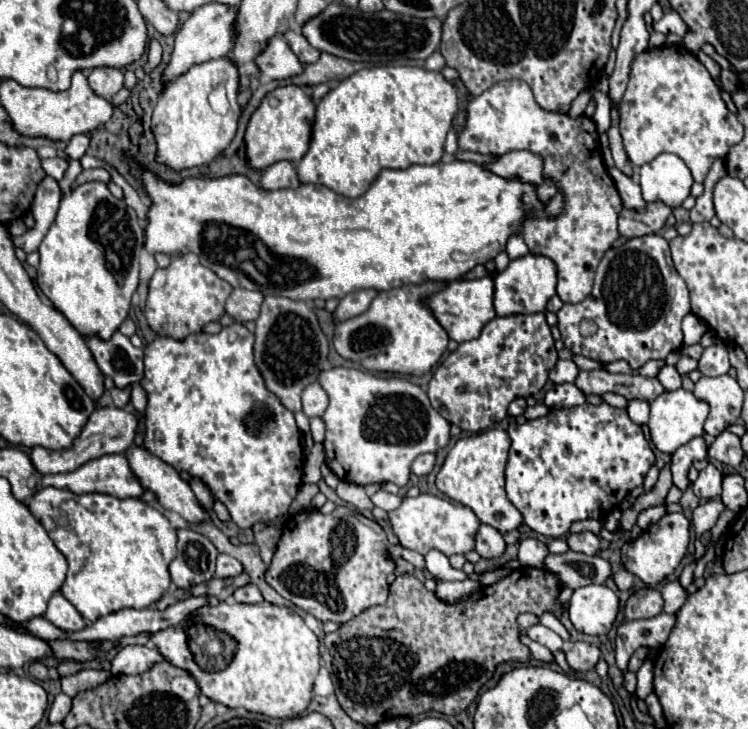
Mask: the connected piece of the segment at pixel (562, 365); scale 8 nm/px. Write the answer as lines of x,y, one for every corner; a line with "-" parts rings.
558,360
554,370
550,372
550,380
554,384
564,384
564,382
574,382
578,376
578,366
572,360

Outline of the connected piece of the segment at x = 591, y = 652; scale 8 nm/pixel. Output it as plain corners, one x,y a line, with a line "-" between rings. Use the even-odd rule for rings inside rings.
574,642
572,648
566,652
566,662
570,664
570,668
574,668
578,672
592,670
596,666
598,658
600,658
600,650
586,642

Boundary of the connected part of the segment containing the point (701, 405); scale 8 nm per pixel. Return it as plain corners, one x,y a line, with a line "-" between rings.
684,388
674,390
674,392
664,392
650,404
650,420
648,420
650,438
660,452
672,454
674,450
684,446
692,438
704,434
706,416
708,416
708,404
702,400
696,400
692,392

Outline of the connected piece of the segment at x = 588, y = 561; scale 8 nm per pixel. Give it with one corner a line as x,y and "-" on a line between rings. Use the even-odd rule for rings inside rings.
580,552
566,554
550,554
546,558
546,570
556,572
560,582
572,590
588,584
604,584
612,574
610,562
596,556
584,556

